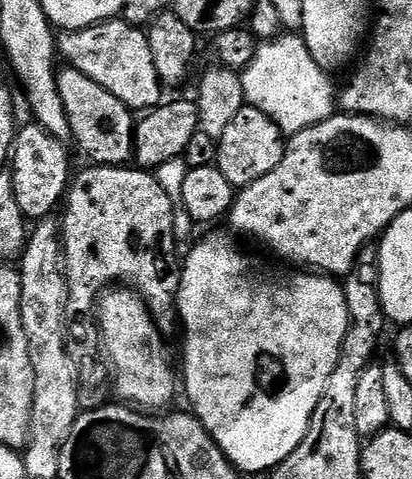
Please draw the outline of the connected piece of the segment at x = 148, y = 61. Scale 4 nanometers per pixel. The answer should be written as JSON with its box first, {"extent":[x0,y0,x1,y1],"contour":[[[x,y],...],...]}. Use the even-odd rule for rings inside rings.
{"extent":[57,20,165,112],"contour":[[[122,20],[98,22],[84,30],[69,30],[57,38],[57,54],[67,66],[75,66],[89,80],[101,84],[105,92],[113,92],[132,112],[155,109],[164,101],[165,87],[157,76],[153,52],[149,49],[146,33],[138,26]]]}

